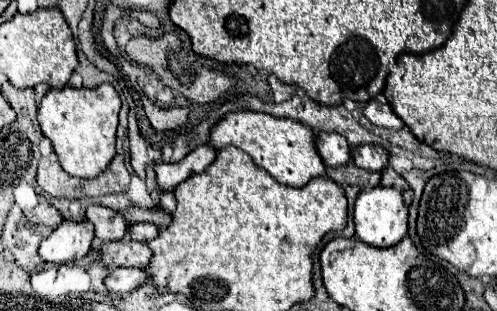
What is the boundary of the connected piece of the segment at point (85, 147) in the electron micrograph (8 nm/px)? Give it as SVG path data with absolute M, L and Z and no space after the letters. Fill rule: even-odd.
M100 84L94 90L64 86L48 90L42 98L38 106L38 122L42 134L52 142L62 168L78 178L94 178L104 172L116 154L118 112L120 96L112 84Z

